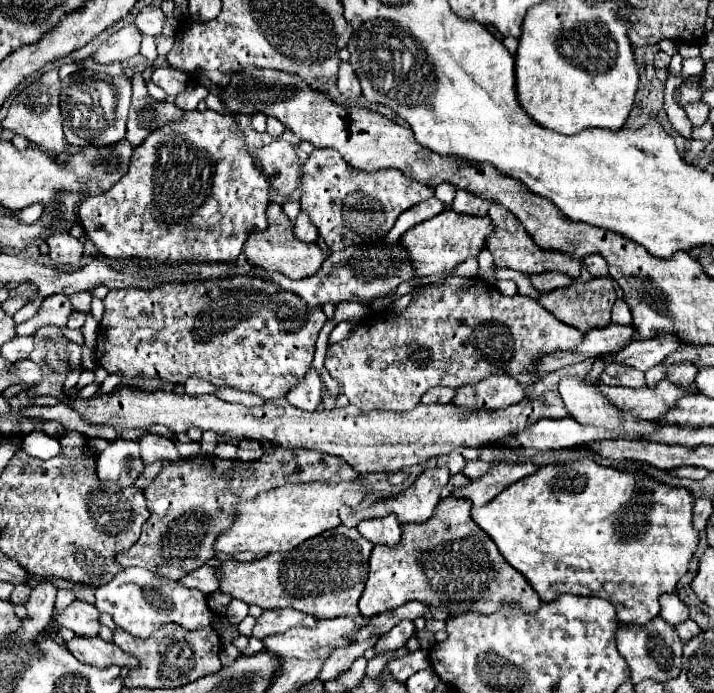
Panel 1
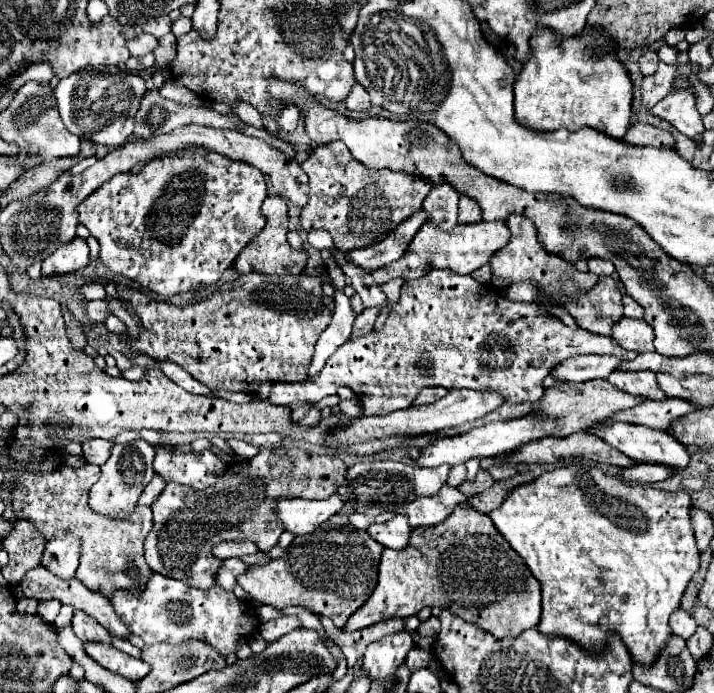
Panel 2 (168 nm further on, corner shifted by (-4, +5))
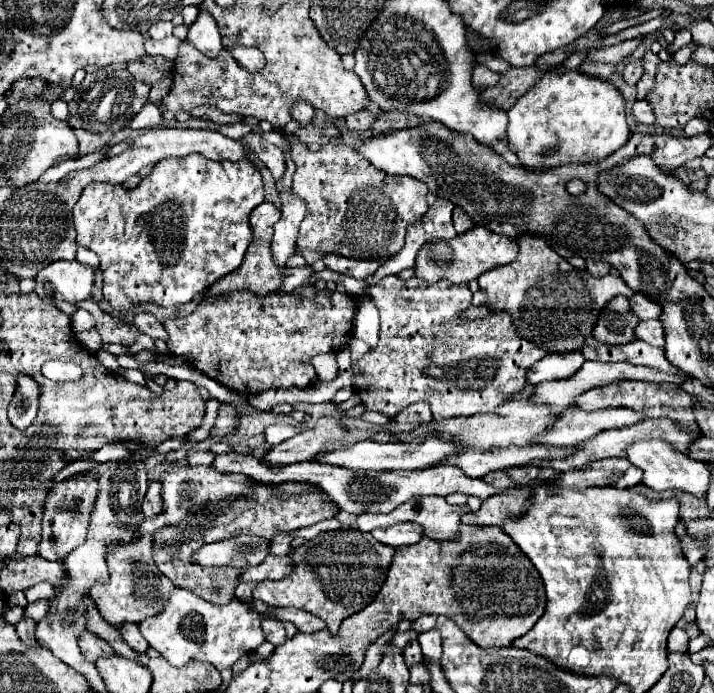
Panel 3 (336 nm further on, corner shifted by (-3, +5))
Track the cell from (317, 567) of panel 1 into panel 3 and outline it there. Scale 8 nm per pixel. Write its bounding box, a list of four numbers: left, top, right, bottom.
[253,530,395,634]

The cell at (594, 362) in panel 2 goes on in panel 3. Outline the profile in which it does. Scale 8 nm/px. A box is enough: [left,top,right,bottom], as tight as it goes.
[527,352,585,384]

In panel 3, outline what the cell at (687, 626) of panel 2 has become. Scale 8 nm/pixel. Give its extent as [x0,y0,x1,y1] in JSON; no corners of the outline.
[667,628,689,652]

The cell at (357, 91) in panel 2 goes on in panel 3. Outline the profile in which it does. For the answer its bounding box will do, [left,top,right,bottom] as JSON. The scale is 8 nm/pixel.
[345,112,373,132]

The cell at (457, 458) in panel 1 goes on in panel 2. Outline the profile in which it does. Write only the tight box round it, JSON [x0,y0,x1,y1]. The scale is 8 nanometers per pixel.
[448,464,466,488]

